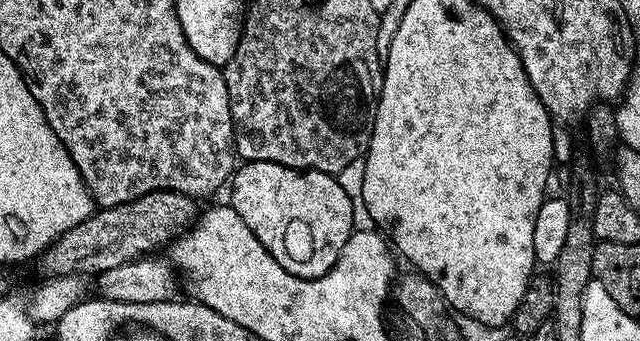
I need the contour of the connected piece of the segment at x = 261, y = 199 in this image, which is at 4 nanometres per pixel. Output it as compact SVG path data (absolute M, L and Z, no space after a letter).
M247 161L234 172L230 187L229 206L239 214L241 221L245 221L245 225L249 225L249 229L253 229L257 241L261 241L261 245L265 245L265 249L269 249L271 256L289 273L302 279L320 279L335 268L337 257L341 249L345 249L357 218L349 196L345 189L341 189L336 176L269 161Z

